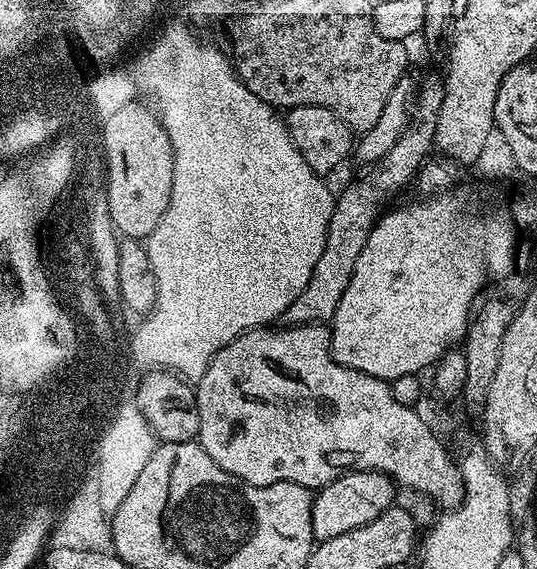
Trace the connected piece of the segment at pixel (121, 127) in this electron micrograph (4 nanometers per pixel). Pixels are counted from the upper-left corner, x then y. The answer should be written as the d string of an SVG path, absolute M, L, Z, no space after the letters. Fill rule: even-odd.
M139 102L122 106L114 119L105 122L105 133L111 156L105 189L114 229L120 237L146 241L171 205L173 146L152 109L142 108Z

